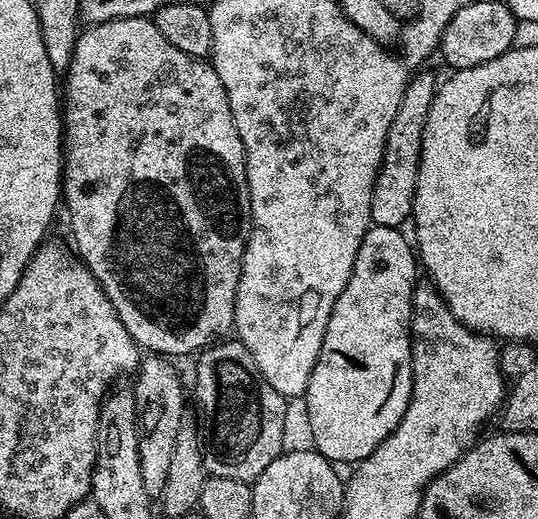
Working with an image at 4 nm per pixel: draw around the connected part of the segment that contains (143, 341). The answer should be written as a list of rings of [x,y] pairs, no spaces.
[[[150,17],[118,18],[108,22],[88,25],[80,33],[73,48],[69,68],[65,71],[67,83],[61,86],[61,113],[63,115],[63,185],[61,202],[67,206],[71,217],[71,234],[75,237],[74,249],[78,257],[93,272],[101,284],[105,296],[113,304],[125,332],[144,351],[155,356],[176,356],[202,351],[218,343],[223,334],[235,324],[235,297],[237,280],[241,276],[241,260],[245,256],[247,241],[251,235],[251,197],[247,183],[247,161],[233,124],[229,108],[229,96],[221,84],[210,61],[200,60],[173,48]]]

